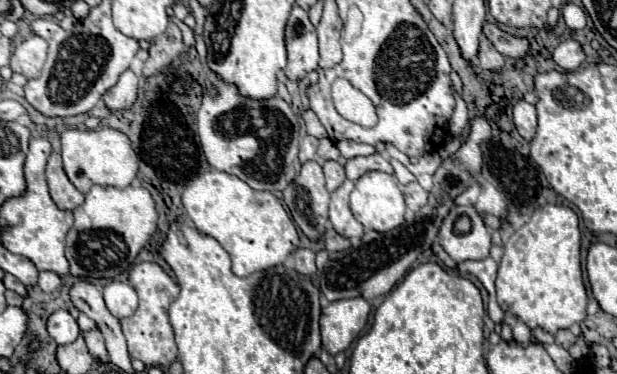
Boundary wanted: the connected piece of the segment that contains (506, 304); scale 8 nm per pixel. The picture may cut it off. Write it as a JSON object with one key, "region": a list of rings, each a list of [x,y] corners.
{"region":[[[540,206],[532,218],[518,228],[504,244],[504,256],[496,276],[498,304],[504,312],[516,314],[530,328],[544,328],[556,334],[562,328],[584,322],[586,286],[580,268],[578,216],[568,206]]]}

